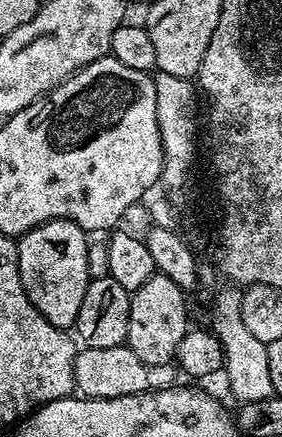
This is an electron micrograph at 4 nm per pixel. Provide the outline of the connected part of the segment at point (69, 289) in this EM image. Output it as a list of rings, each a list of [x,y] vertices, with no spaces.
[[[52,219],[16,240],[23,289],[31,305],[35,305],[51,325],[69,329],[76,324],[79,305],[83,305],[83,293],[90,280],[87,269],[90,242],[87,232],[70,219]]]

